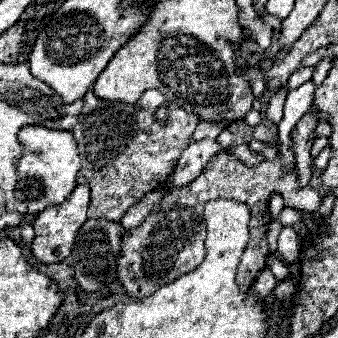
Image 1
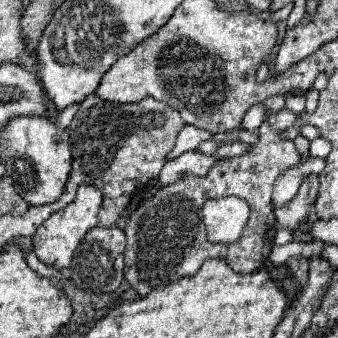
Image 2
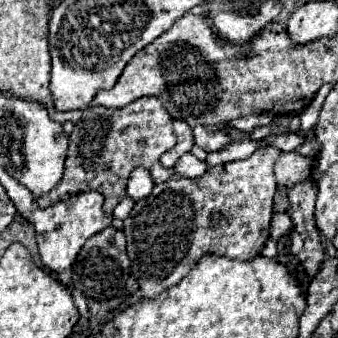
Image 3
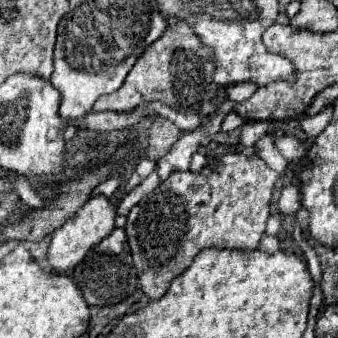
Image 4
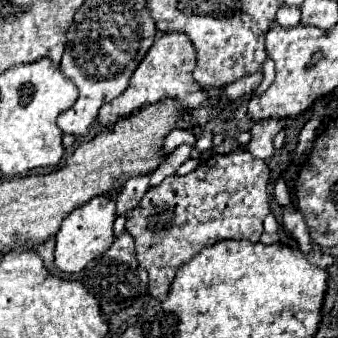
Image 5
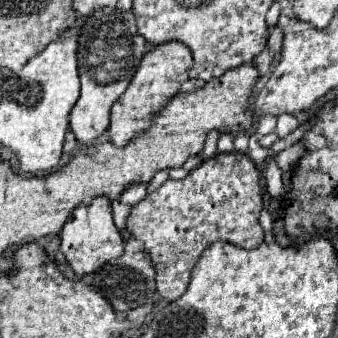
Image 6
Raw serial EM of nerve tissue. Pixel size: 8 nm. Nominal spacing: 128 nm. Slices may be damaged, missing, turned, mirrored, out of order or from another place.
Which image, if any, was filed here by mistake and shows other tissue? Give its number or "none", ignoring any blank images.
none

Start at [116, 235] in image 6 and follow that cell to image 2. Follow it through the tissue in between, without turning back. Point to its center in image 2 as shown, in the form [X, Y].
[56, 241]

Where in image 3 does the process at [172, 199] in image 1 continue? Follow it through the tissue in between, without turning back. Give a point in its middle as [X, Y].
[228, 212]

